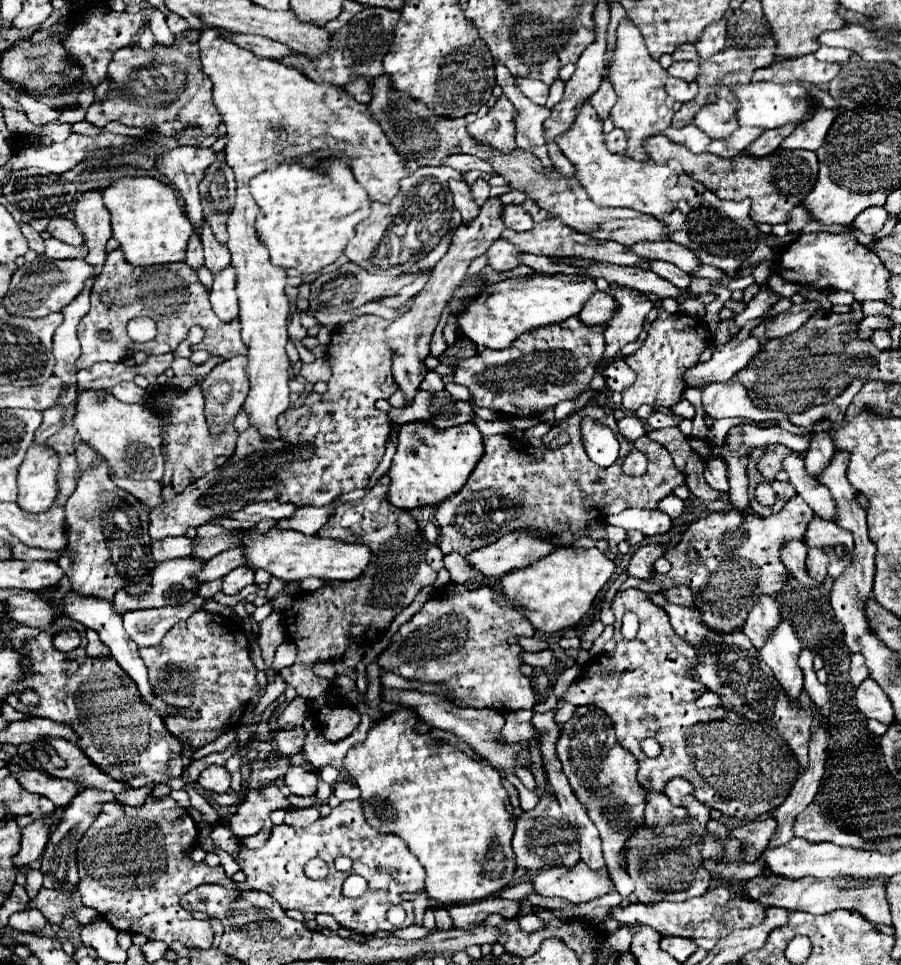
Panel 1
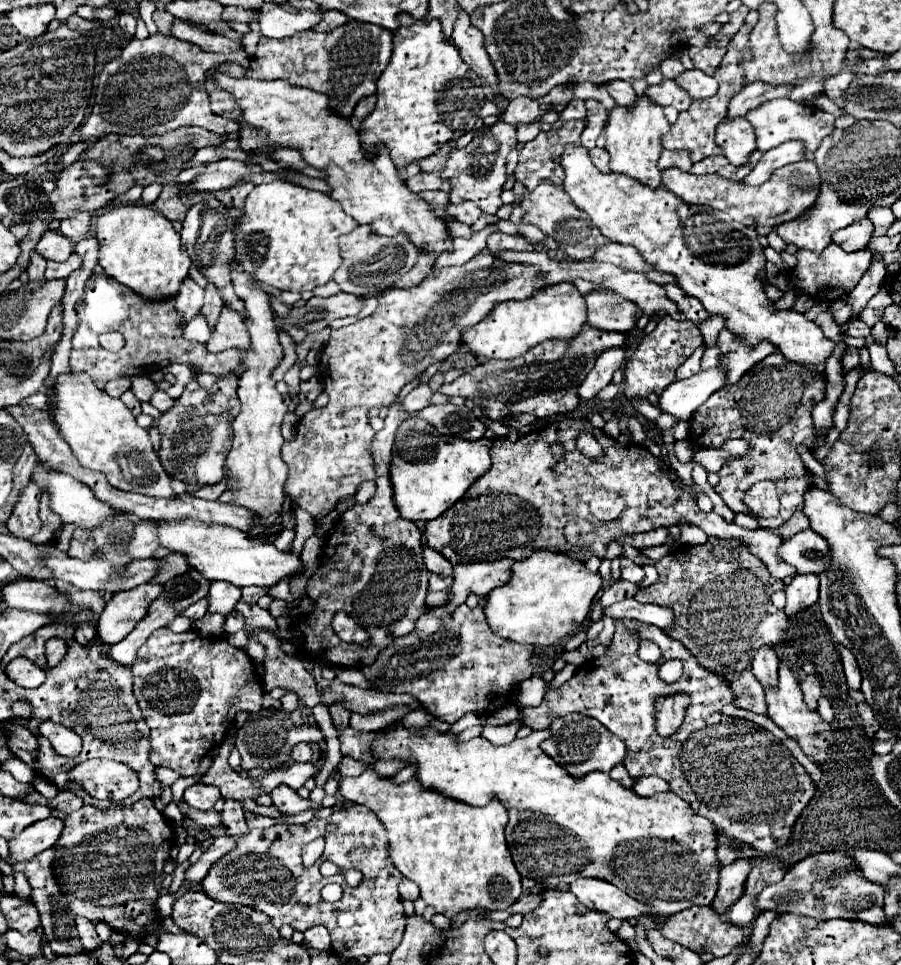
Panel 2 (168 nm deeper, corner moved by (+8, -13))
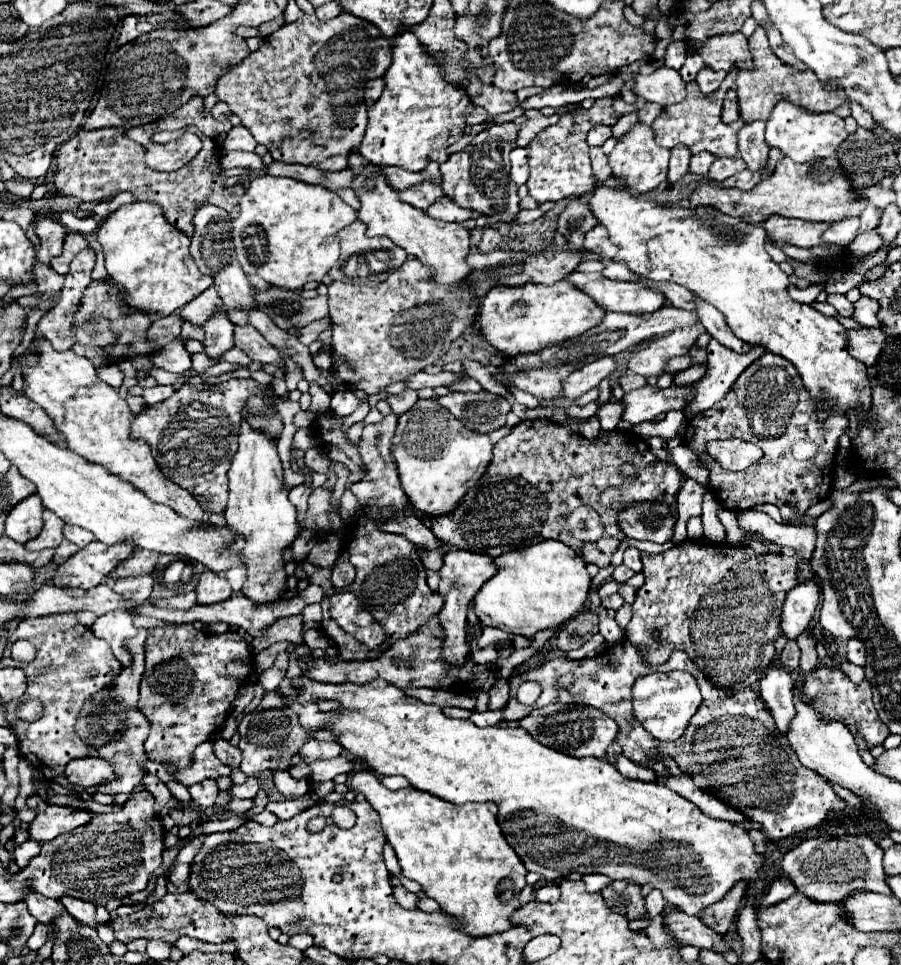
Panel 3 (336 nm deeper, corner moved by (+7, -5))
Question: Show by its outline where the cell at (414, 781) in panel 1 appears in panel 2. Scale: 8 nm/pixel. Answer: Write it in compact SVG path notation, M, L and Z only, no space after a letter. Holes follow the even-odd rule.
M365 770L359 778L341 778L339 782L341 782L339 792L345 800L363 804L375 812L385 830L391 834L389 856L393 864L403 876L411 878L419 886L421 898L429 906L433 906L439 914L445 914L447 918L453 920L459 912L475 908L487 912L507 910L511 904L519 900L523 892L521 874L517 872L505 842L507 810L499 802L491 802L483 808L473 808L469 804L449 800L447 796L441 796L433 790L425 790L417 780L413 780L413 784L395 786L389 778L379 778L375 770Z

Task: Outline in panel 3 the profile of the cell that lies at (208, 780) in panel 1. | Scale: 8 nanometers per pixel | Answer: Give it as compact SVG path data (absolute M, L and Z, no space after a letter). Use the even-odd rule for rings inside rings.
M204 780L200 784L194 784L188 788L190 794L192 794L192 800L200 804L200 808L210 808L216 804L216 798L218 798L218 786L216 786L216 780Z

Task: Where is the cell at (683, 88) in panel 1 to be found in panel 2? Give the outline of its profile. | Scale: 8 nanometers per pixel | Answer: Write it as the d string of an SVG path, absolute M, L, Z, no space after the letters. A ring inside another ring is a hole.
M663 78L659 84L649 86L645 96L659 106L673 106L677 110L687 110L693 102L693 98L671 78Z

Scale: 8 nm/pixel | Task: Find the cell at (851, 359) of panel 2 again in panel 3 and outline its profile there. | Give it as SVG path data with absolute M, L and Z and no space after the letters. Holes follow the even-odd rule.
M610 176L610 182L606 184L596 182L592 194L588 196L588 206L592 214L606 226L610 240L620 248L614 260L626 262L632 272L642 274L650 280L676 282L692 290L702 300L710 302L714 308L718 308L724 314L726 324L740 340L748 344L762 344L770 352L776 352L786 360L790 360L798 368L800 378L814 400L834 402L826 406L838 406L840 412L846 412L848 408L864 408L864 410L870 408L872 398L870 398L868 372L860 360L854 360L850 356L846 348L844 326L834 318L826 318L810 304L798 304L788 296L786 292L788 276L764 250L766 230L762 224L748 224L736 220L734 216L726 216L716 208L692 210L682 206L658 204L644 196L634 196L626 188L626 184L622 184L622 180L618 180L616 176Z

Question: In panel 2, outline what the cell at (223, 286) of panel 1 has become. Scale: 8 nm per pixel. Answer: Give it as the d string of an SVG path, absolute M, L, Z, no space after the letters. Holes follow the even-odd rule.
M223 308L219 322L215 326L215 332L211 334L211 338L207 342L207 350L209 352L223 352L229 348L249 350L249 344L251 344L249 332L247 332L243 318L237 312Z

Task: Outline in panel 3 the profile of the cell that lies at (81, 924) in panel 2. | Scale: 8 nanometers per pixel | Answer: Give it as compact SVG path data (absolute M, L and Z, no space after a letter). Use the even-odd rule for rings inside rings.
M62 896L60 898L62 904L66 906L66 910L82 924L86 926L96 926L96 918L94 918L94 912L96 912L96 906L94 904L88 904L84 900L76 900L76 898L70 898L70 896Z

